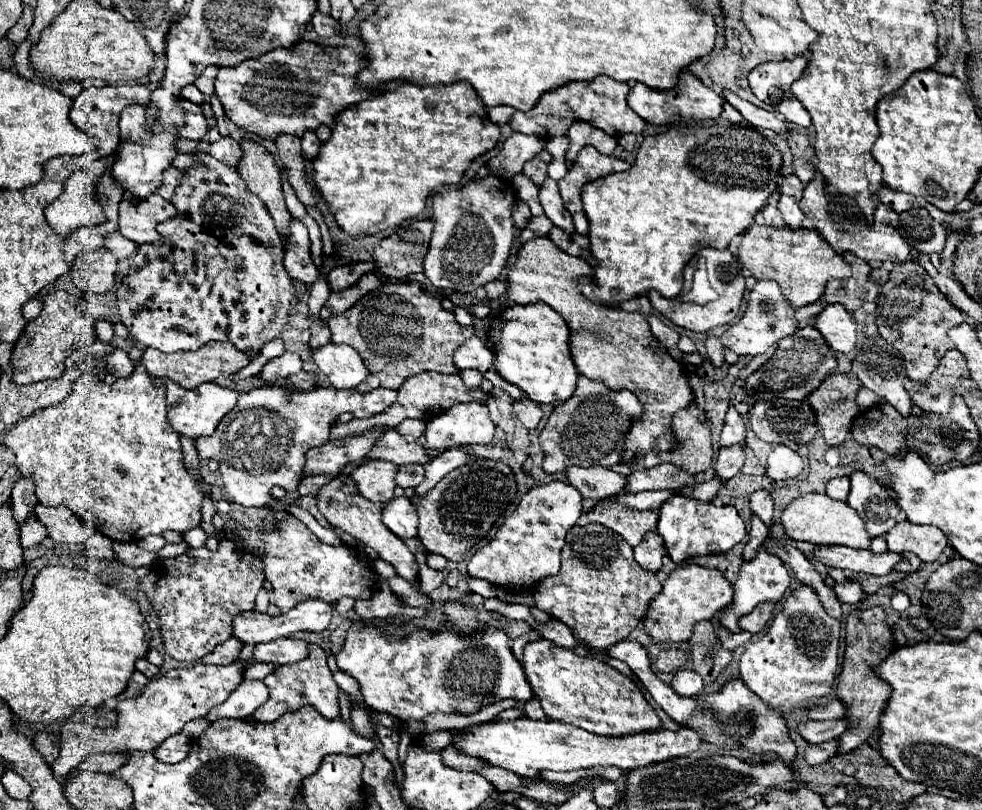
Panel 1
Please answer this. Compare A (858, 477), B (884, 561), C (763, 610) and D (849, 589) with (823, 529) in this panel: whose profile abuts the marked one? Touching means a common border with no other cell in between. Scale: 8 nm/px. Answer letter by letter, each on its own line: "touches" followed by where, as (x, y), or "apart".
A: touches (860, 517)
B: touches (843, 545)
C: apart
D: apart

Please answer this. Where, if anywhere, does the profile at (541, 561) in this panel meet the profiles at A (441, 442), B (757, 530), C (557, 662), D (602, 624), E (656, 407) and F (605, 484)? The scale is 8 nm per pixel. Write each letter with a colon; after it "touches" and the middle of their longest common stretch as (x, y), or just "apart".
A: apart
B: apart
C: apart
D: touches (559, 556)
E: apart
F: touches (578, 491)

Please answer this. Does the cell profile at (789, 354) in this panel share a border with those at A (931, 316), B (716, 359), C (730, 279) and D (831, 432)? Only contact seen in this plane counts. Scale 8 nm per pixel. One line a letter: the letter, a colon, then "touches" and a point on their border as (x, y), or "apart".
A: apart
B: apart
C: apart
D: touches (821, 383)

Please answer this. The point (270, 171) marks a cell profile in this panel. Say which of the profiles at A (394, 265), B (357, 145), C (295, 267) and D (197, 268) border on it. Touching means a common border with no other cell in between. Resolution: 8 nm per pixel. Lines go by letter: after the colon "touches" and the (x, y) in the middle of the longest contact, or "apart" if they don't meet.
A: apart
B: apart
C: touches (287, 227)
D: touches (261, 201)

